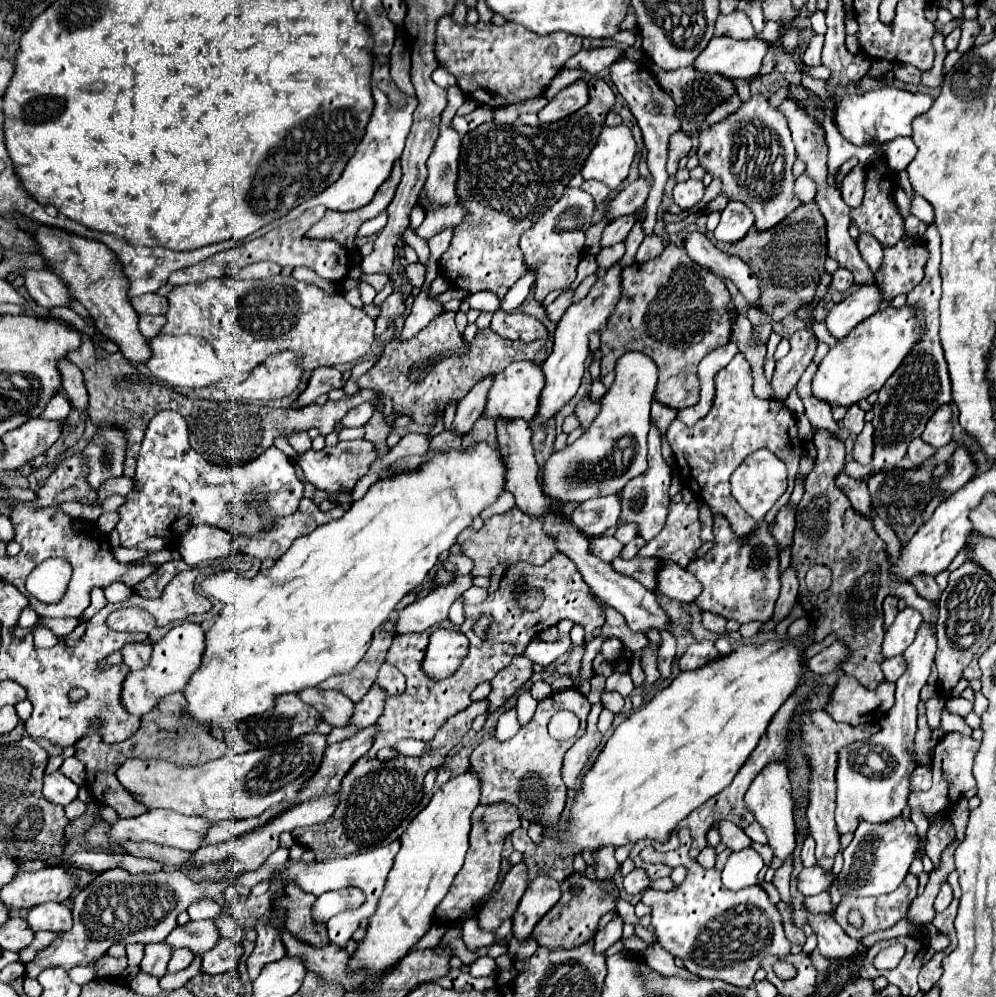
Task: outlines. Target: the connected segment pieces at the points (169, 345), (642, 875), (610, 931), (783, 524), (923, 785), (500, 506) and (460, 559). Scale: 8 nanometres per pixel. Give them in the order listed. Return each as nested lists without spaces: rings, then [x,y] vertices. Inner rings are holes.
[[[162,335],[148,341],[150,345],[150,359],[144,363],[152,377],[170,383],[172,387],[182,389],[202,389],[216,379],[224,377],[224,367],[218,361],[212,345],[208,345],[200,337],[192,335]]]
[[[636,867],[634,871],[630,871],[630,873],[624,877],[624,889],[626,889],[630,895],[636,895],[636,893],[648,889],[648,885],[650,885],[650,877],[648,877],[648,873],[646,873],[644,869],[638,869],[638,867]]]
[[[614,915],[612,917],[612,921],[596,935],[596,945],[594,945],[594,949],[596,951],[606,951],[612,943],[616,943],[620,937],[622,937],[622,925],[624,925],[624,921],[622,921],[622,917],[620,915]]]
[[[786,503],[778,511],[776,523],[772,527],[772,535],[776,535],[776,541],[778,541],[780,549],[784,549],[786,545],[792,543],[792,535],[794,535],[794,507],[790,503]]]
[[[920,765],[916,769],[916,773],[912,773],[912,783],[910,789],[920,789],[920,791],[928,791],[932,785],[932,771],[928,765]]]
[[[504,491],[504,493],[498,497],[498,501],[496,501],[494,505],[490,505],[488,509],[484,509],[484,513],[482,513],[480,517],[482,517],[482,519],[490,519],[492,515],[498,515],[498,513],[506,513],[506,511],[510,511],[512,503],[514,503],[514,497],[512,497],[508,491]]]
[[[448,555],[446,561],[450,561],[450,563],[456,565],[456,571],[450,573],[452,577],[456,577],[456,575],[468,575],[472,571],[472,567],[474,567],[474,563],[466,555]]]

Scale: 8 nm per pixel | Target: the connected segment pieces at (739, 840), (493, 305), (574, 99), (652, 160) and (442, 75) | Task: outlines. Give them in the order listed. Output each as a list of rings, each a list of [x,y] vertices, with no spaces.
[[[718,821],[716,827],[718,827],[718,831],[720,831],[722,843],[724,843],[728,849],[740,851],[740,849],[750,847],[750,839],[746,837],[744,829],[740,829],[738,825],[734,825],[732,821]]]
[[[481,291],[470,295],[466,299],[470,308],[480,312],[494,313],[500,309],[500,301],[498,297],[491,291]]]
[[[578,79],[572,85],[564,87],[554,99],[550,99],[548,105],[538,113],[538,117],[542,123],[554,123],[558,119],[576,113],[586,103],[588,103],[588,85],[584,79]]]
[[[620,59],[616,61],[612,67],[610,67],[610,75],[612,75],[612,81],[618,89],[618,93],[626,99],[632,115],[636,117],[638,121],[638,127],[642,129],[642,135],[644,135],[644,145],[648,149],[646,153],[646,159],[648,159],[648,169],[652,173],[652,179],[654,179],[654,185],[650,189],[650,195],[646,199],[646,219],[642,224],[645,235],[651,235],[654,233],[654,227],[656,224],[656,211],[658,211],[658,205],[662,201],[662,193],[664,193],[664,185],[668,181],[668,173],[664,171],[666,169],[666,159],[668,159],[668,141],[670,137],[680,129],[680,121],[676,121],[676,115],[674,115],[674,105],[672,105],[672,97],[668,97],[668,93],[664,93],[660,89],[660,85],[656,83],[656,79],[652,77],[652,73],[640,65],[640,63],[634,63],[630,59]]]
[[[438,67],[438,69],[432,73],[432,79],[434,79],[440,87],[444,87],[444,89],[448,89],[450,85],[454,85],[454,83],[456,83],[456,79],[452,79],[452,77],[450,77],[450,73],[448,73],[446,69],[442,69],[442,67]]]

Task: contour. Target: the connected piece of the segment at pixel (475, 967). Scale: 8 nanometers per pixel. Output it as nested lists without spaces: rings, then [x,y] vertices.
[[[478,957],[474,963],[470,963],[470,975],[480,977],[480,975],[494,975],[498,971],[496,963],[492,957]]]

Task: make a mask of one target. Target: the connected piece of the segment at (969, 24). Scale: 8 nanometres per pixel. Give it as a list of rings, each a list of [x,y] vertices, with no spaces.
[[[962,21],[960,29],[962,29],[962,37],[960,37],[960,43],[958,43],[958,51],[964,53],[974,45],[974,39],[976,39],[980,25],[978,25],[978,21]]]

